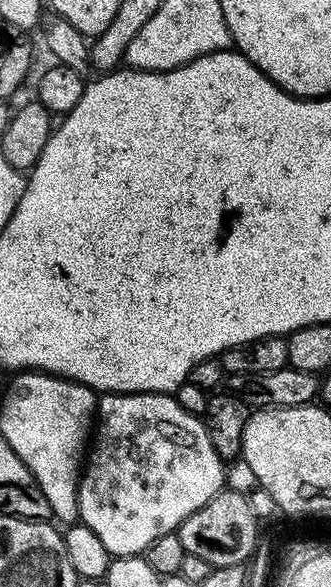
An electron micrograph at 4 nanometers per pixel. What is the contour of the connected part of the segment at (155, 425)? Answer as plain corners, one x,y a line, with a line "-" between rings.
108,393
96,405
96,426
78,483
78,516
81,524
100,535
100,543
114,557
145,554
150,544
175,532
192,511
222,492
223,458
212,447
210,431
203,418
193,417
171,394

